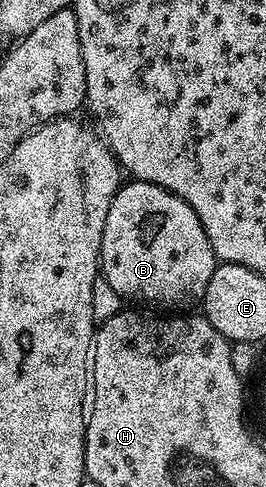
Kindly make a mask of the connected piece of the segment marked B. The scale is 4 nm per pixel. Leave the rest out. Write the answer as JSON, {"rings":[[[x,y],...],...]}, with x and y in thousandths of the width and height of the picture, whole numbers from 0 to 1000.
{"rings":[[[496,368],[455,378],[398,441],[372,550],[391,579],[429,589],[447,610],[481,622],[530,618],[541,624],[530,628],[568,630],[586,639],[718,637],[707,634],[718,626],[748,628],[763,620],[774,581],[789,581],[789,565],[805,565],[816,542],[805,515],[789,507],[789,491],[774,491],[774,474],[744,441],[729,441],[722,427],[684,407],[579,376]]]}

